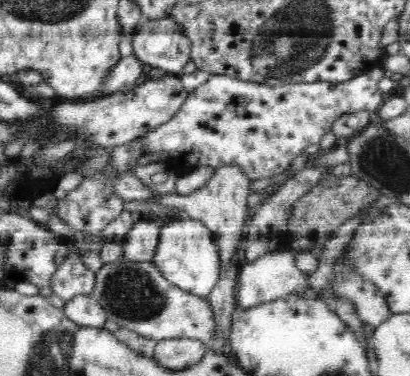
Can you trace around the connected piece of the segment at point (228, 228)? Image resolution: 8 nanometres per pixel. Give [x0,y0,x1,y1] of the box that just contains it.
[147,164,252,270]

